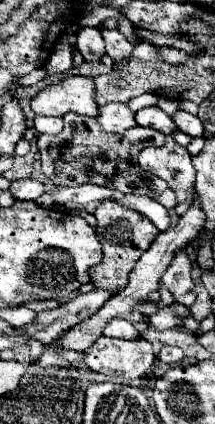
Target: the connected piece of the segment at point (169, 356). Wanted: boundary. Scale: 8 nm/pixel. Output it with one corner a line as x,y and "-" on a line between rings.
163,347
158,354
158,359
163,363
179,363
183,359
183,351
177,347

